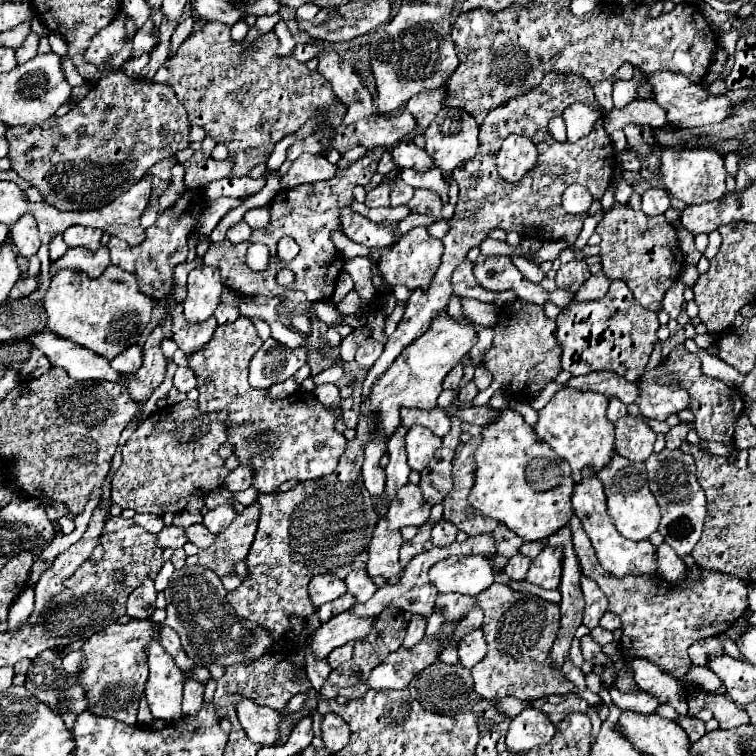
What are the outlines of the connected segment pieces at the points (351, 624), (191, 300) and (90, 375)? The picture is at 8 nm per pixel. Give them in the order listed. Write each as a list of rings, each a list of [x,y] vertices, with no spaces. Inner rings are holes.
[[[342,612],[314,630],[310,644],[312,654],[316,660],[322,660],[328,656],[328,652],[332,652],[332,648],[338,648],[346,642],[366,636],[370,628],[372,628],[372,618],[358,618],[350,612]]]
[[[198,266],[188,274],[188,296],[184,300],[184,318],[192,324],[208,320],[218,308],[218,298],[224,284],[220,270],[210,266]]]
[[[42,332],[32,338],[26,338],[26,342],[36,344],[46,358],[52,362],[52,366],[64,368],[74,380],[108,380],[108,382],[122,382],[122,376],[112,370],[110,362],[102,356],[96,356],[94,352],[68,342],[64,338],[58,338],[52,332]]]

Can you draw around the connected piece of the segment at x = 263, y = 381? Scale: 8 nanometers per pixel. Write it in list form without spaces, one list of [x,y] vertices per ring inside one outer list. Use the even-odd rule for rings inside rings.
[[[264,346],[254,354],[250,362],[250,386],[252,388],[270,388],[272,384],[284,382],[288,376],[294,376],[296,370],[306,362],[308,348],[272,348],[264,352]]]

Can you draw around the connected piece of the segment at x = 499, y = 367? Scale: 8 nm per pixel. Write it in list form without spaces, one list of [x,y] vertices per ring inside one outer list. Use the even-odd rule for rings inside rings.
[[[516,300],[508,306],[502,306],[500,310],[500,320],[496,320],[496,326],[494,326],[494,342],[492,342],[492,348],[486,352],[484,356],[484,368],[490,370],[492,374],[492,384],[484,390],[484,392],[478,392],[478,396],[472,400],[472,406],[486,406],[488,400],[492,398],[494,392],[512,392],[516,396],[522,396],[522,398],[532,398],[536,396],[538,392],[544,390],[544,386],[552,380],[556,380],[556,376],[562,372],[560,368],[560,344],[556,340],[556,322],[550,320],[542,306],[538,304],[532,304],[532,302],[522,302],[522,300]]]

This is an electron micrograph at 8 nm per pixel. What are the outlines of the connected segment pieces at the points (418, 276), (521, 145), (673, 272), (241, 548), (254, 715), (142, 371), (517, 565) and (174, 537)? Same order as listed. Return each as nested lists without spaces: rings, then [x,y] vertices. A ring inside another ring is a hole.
[[[412,228],[408,234],[400,236],[396,244],[382,250],[382,256],[376,264],[376,270],[382,274],[382,286],[376,288],[374,298],[382,300],[388,292],[392,292],[396,286],[406,286],[408,290],[424,290],[430,288],[430,282],[440,266],[442,260],[442,242],[438,238],[432,238],[426,228]]]
[[[508,136],[496,156],[498,174],[508,182],[518,182],[536,164],[536,146],[526,136]]]
[[[614,204],[604,212],[596,232],[602,236],[600,256],[604,274],[610,280],[624,280],[638,304],[658,312],[664,292],[678,280],[684,264],[674,226],[664,216],[646,216],[642,210],[632,210],[630,204]]]
[[[246,506],[242,514],[234,518],[234,522],[220,534],[208,548],[198,550],[198,564],[216,572],[220,578],[224,574],[234,574],[234,566],[240,560],[246,560],[250,544],[256,534],[260,516],[260,506]]]
[[[234,696],[234,706],[238,720],[252,742],[258,742],[262,746],[276,742],[280,722],[280,714],[276,710],[256,706],[252,700],[244,700],[242,696]]]
[[[156,326],[142,348],[142,366],[138,368],[136,374],[126,378],[128,394],[132,396],[132,400],[136,400],[136,404],[140,404],[140,412],[144,410],[144,404],[148,402],[154,388],[158,388],[164,382],[166,358],[160,350],[162,340],[164,340],[162,328]]]
[[[516,554],[508,560],[508,564],[504,566],[504,572],[512,578],[512,580],[524,580],[526,572],[528,572],[528,566],[530,566],[530,558],[524,556],[524,554]]]
[[[164,526],[158,534],[156,544],[160,544],[160,548],[182,548],[186,544],[186,536],[184,536],[184,528],[176,528],[176,526]]]

